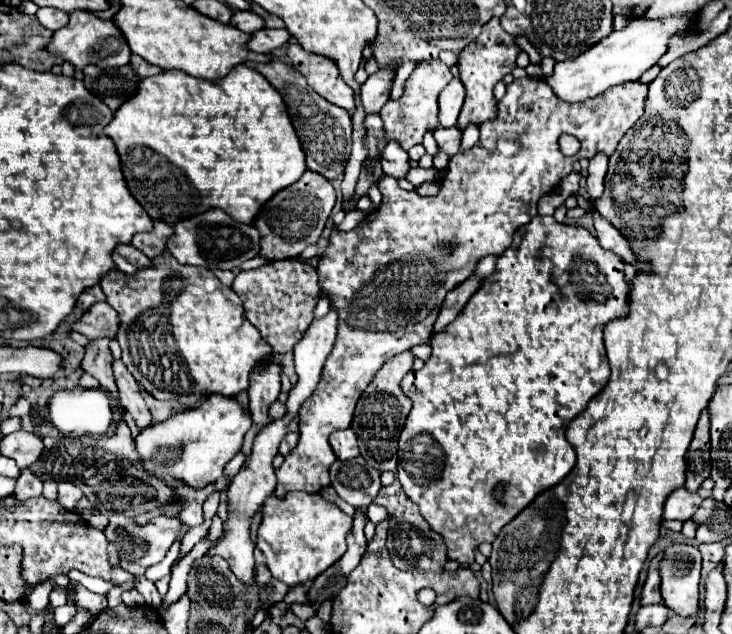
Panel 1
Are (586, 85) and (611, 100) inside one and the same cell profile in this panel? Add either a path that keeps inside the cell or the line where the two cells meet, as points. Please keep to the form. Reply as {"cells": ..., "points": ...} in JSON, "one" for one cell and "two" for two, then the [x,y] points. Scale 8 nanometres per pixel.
{"cells":"two","points":[[544,79],[555,91],[555,94],[560,99],[566,99],[567,102],[588,100],[605,93],[605,90],[617,84],[639,79]]}

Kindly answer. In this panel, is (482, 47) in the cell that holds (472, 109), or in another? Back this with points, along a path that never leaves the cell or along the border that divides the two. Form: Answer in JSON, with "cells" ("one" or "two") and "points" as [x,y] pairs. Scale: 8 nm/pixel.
{"cells":"one","points":[[474,77]]}

